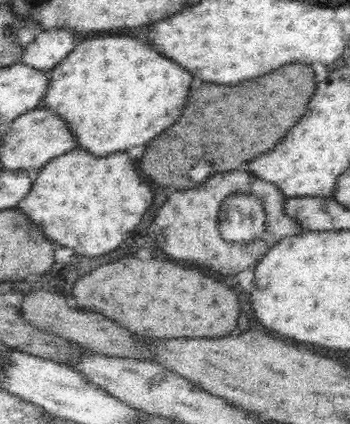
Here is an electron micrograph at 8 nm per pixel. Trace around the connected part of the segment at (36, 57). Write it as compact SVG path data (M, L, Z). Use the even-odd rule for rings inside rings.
M70 30L40 31L34 40L26 46L20 62L49 74L56 64L62 62L62 59L70 54L76 39L77 36L74 36Z

